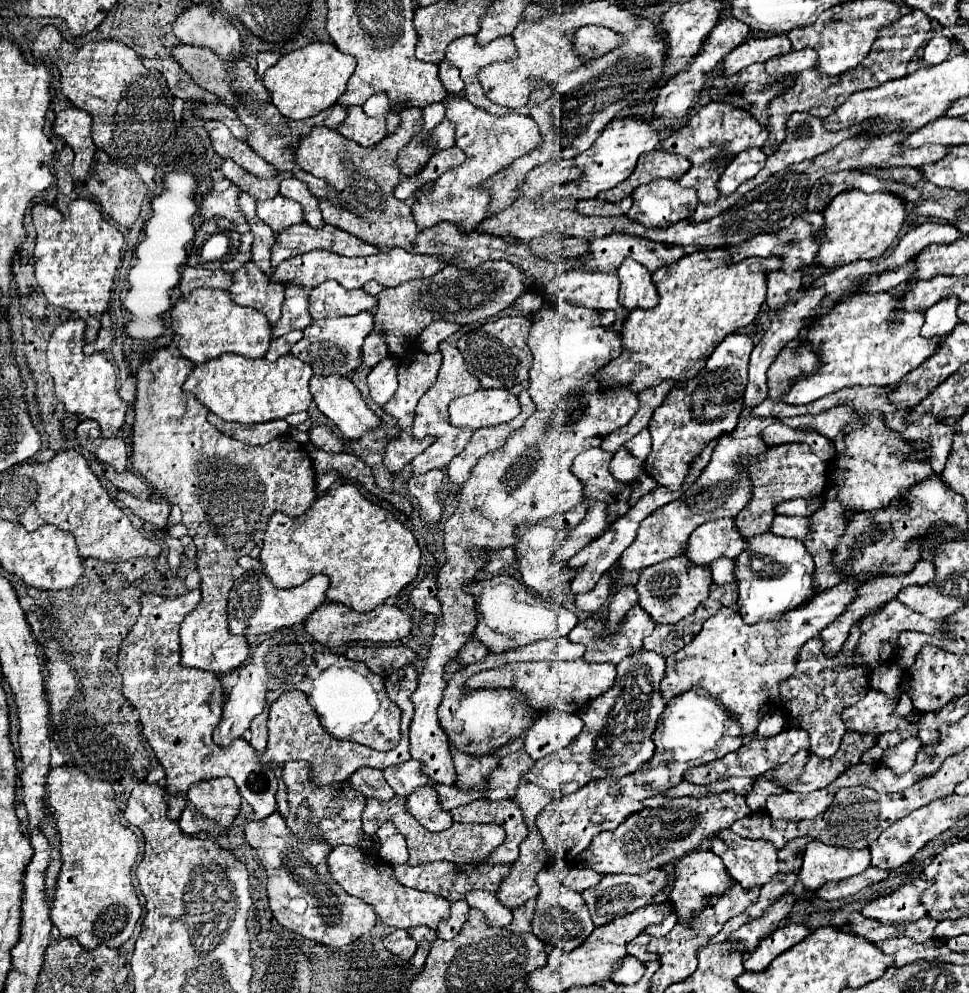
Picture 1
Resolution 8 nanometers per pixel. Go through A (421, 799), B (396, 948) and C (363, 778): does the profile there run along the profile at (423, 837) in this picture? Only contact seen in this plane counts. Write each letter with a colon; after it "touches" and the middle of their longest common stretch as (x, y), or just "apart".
A: touches (420, 823)
B: apart
C: touches (380, 799)

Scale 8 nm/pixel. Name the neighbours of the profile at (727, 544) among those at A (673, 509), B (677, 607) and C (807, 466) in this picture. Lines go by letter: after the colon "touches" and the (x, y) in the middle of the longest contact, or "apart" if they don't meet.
A: touches (702, 525)
B: touches (692, 561)
C: touches (739, 530)

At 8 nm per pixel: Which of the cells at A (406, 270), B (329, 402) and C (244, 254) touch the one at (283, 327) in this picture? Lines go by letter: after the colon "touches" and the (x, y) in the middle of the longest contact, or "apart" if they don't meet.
A: touches (297, 284)
B: apart
C: apart

